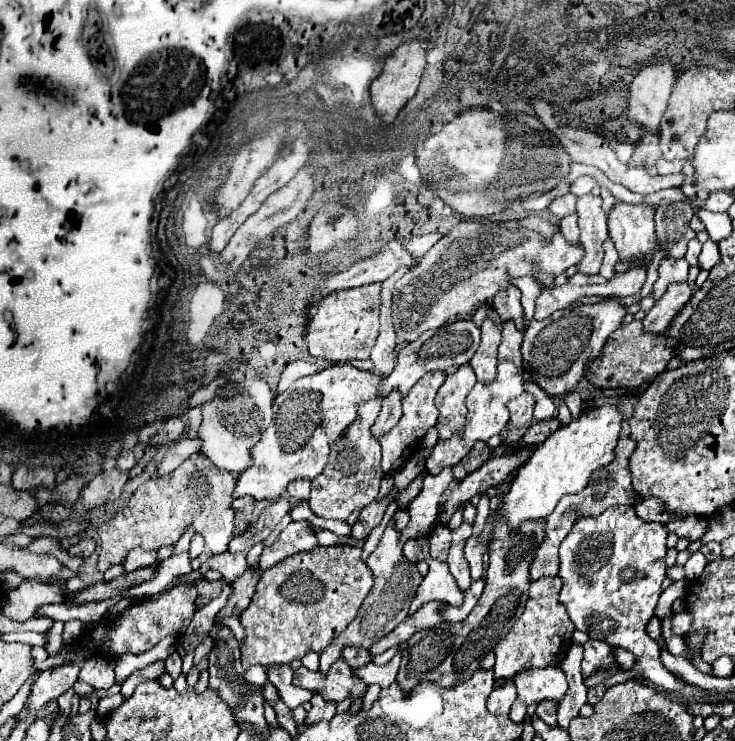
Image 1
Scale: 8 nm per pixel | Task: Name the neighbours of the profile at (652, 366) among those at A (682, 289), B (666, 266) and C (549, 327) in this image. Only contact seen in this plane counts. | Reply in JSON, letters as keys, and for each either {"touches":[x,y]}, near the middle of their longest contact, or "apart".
{"A":{"touches":[649,332]},"B":"apart","C":{"touches":[601,350]}}

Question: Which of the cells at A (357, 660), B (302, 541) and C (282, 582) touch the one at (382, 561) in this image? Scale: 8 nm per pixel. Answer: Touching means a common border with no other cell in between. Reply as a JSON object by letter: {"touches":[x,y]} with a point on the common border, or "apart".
{"A":{"touches":[353,647]},"B":"apart","C":{"touches":[357,612]}}

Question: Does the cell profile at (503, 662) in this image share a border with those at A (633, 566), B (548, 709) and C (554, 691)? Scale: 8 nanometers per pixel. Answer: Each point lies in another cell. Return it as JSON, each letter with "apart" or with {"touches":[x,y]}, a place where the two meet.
{"A":{"touches":[564,604]},"B":"apart","C":{"touches":[534,669]}}

